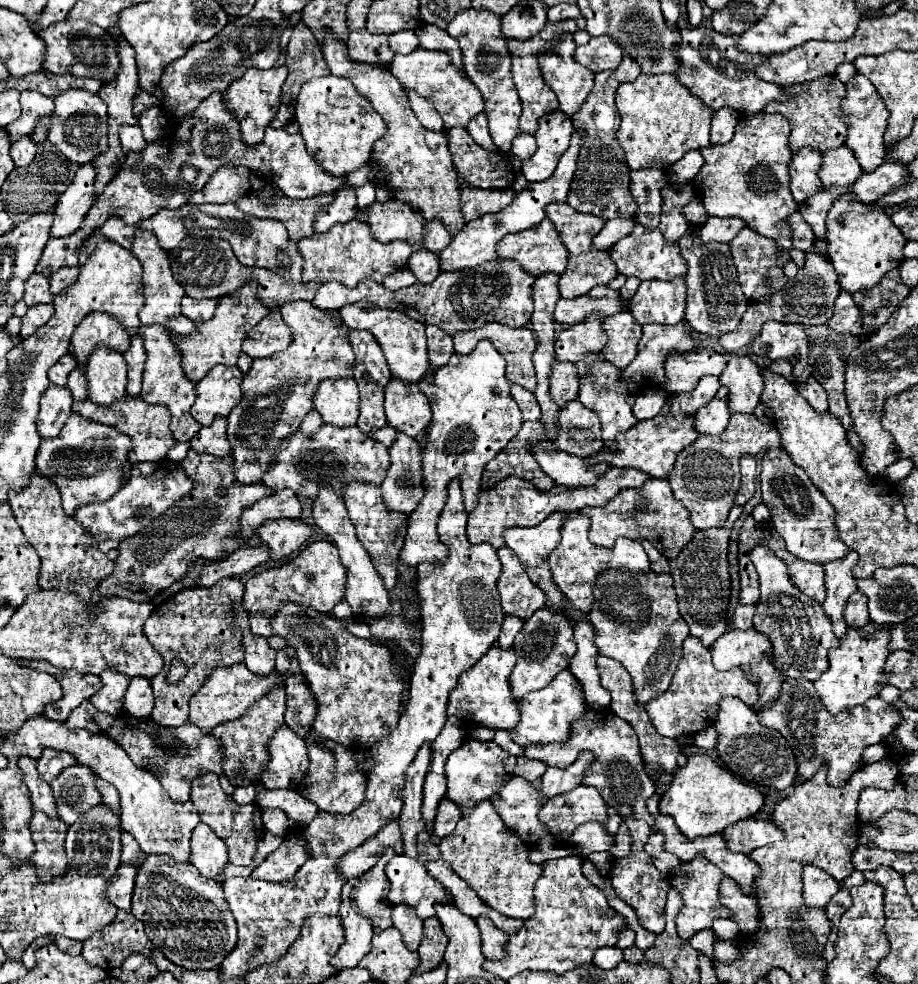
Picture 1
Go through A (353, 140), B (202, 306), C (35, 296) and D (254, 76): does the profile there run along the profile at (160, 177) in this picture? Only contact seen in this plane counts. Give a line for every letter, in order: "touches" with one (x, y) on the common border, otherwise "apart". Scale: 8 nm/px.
A: touches (316, 160)
B: apart
C: touches (42, 274)
D: touches (237, 126)

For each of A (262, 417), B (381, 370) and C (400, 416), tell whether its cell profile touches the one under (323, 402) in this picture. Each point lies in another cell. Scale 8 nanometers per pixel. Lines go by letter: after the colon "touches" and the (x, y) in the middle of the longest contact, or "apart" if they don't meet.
A: touches (325, 379)
B: touches (359, 399)
C: apart

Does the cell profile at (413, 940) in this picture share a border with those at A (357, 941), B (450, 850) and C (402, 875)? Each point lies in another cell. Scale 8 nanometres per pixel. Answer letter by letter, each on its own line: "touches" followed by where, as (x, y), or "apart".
A: apart
B: apart
C: touches (411, 908)

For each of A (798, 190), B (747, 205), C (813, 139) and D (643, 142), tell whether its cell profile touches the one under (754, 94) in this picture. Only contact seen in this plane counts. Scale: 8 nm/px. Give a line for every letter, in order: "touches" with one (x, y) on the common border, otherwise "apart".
A: apart
B: touches (752, 114)
C: touches (777, 100)
D: touches (692, 94)

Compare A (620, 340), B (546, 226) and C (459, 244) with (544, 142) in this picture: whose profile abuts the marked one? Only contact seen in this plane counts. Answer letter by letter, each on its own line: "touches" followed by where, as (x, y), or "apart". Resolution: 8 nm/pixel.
A: apart
B: apart
C: touches (557, 163)

